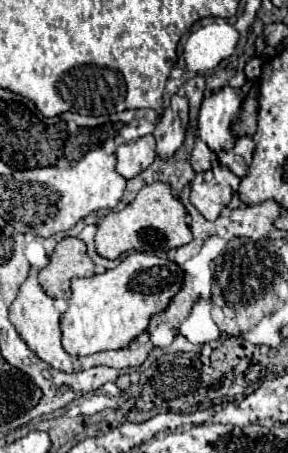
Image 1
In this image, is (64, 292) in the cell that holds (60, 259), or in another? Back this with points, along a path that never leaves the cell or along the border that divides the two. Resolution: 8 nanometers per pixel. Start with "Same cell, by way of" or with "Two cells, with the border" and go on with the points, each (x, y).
Same cell, by way of (54, 278)

